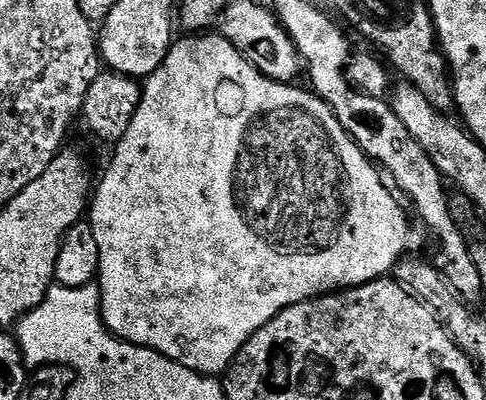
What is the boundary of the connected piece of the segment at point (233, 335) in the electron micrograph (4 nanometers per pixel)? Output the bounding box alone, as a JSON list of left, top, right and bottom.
[89,32,419,376]

